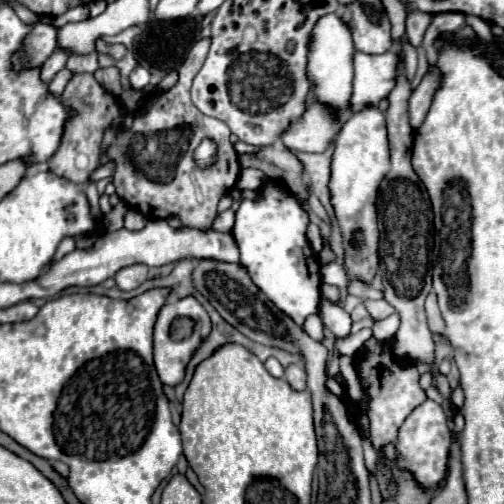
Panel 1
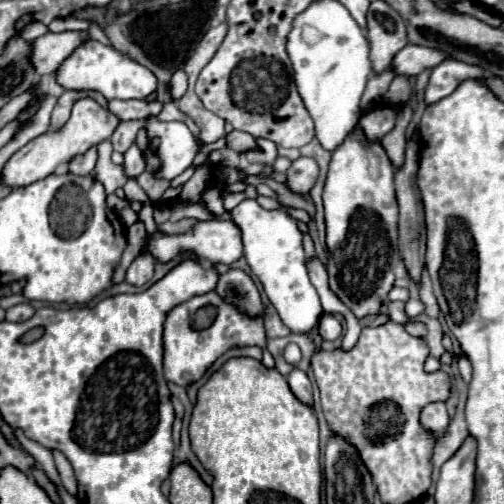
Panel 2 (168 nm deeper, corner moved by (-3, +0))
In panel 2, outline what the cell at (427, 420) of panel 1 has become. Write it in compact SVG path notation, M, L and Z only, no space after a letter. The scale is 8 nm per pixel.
M433 402L421 410L421 424L435 432L437 436L443 436L447 424L449 424L449 414L443 402Z

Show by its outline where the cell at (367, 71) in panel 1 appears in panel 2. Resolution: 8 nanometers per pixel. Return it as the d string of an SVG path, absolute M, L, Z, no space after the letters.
M407 44L391 62L397 74L405 76L417 76L427 68L435 68L439 62L443 62L447 54L443 50L433 50L427 46L415 46Z

